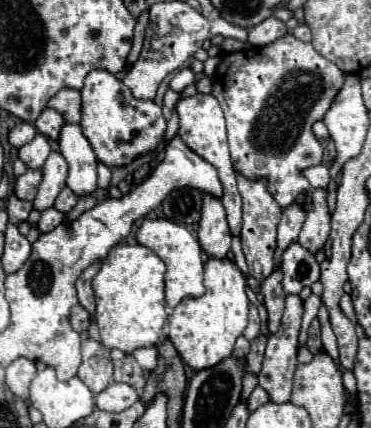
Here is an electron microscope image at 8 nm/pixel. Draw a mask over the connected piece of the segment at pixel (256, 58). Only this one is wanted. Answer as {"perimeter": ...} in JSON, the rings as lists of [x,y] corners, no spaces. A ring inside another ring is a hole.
{"perimeter":[[[292,34],[282,36],[280,40],[274,40],[262,48],[222,54],[218,70],[214,74],[212,96],[216,96],[224,108],[234,168],[250,180],[266,178],[268,190],[282,208],[292,204],[300,192],[310,190],[310,182],[300,172],[322,162],[322,146],[312,134],[312,124],[324,118],[336,92],[342,88],[344,78],[346,74],[334,62],[320,56],[310,42],[302,42]]]}

